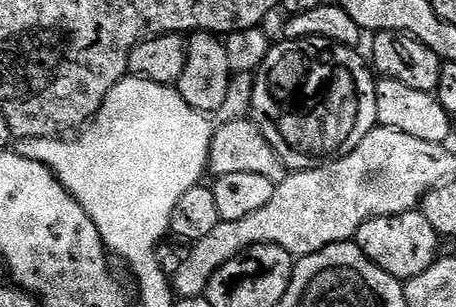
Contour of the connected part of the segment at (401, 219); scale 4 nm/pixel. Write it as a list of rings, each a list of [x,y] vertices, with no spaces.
[[[419,210],[366,221],[358,229],[354,242],[370,261],[374,261],[374,265],[378,265],[378,269],[401,281],[418,277],[418,273],[426,273],[426,269],[430,269],[430,265],[438,258],[436,230]]]

